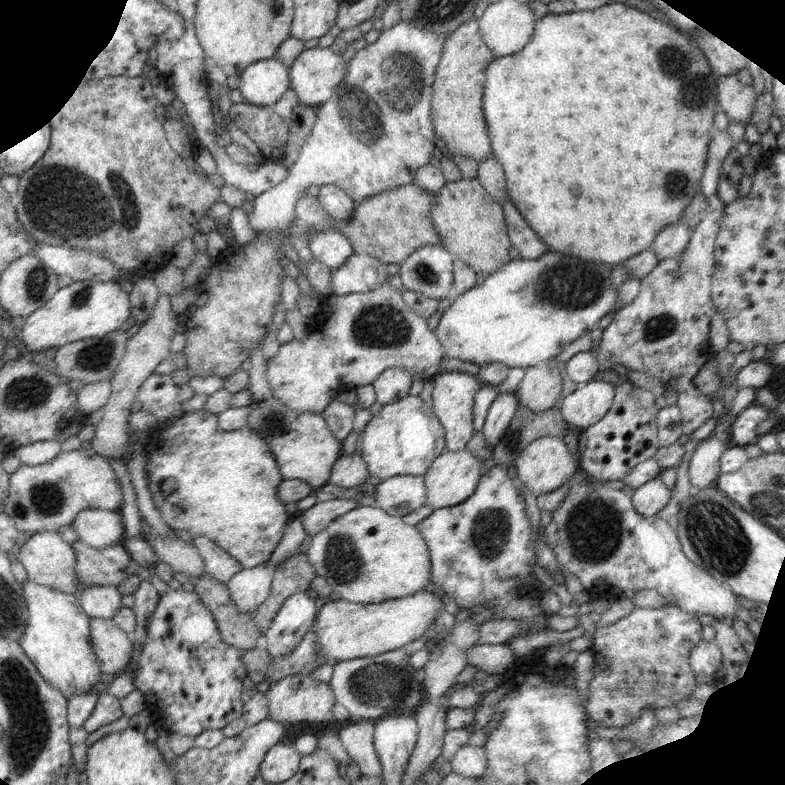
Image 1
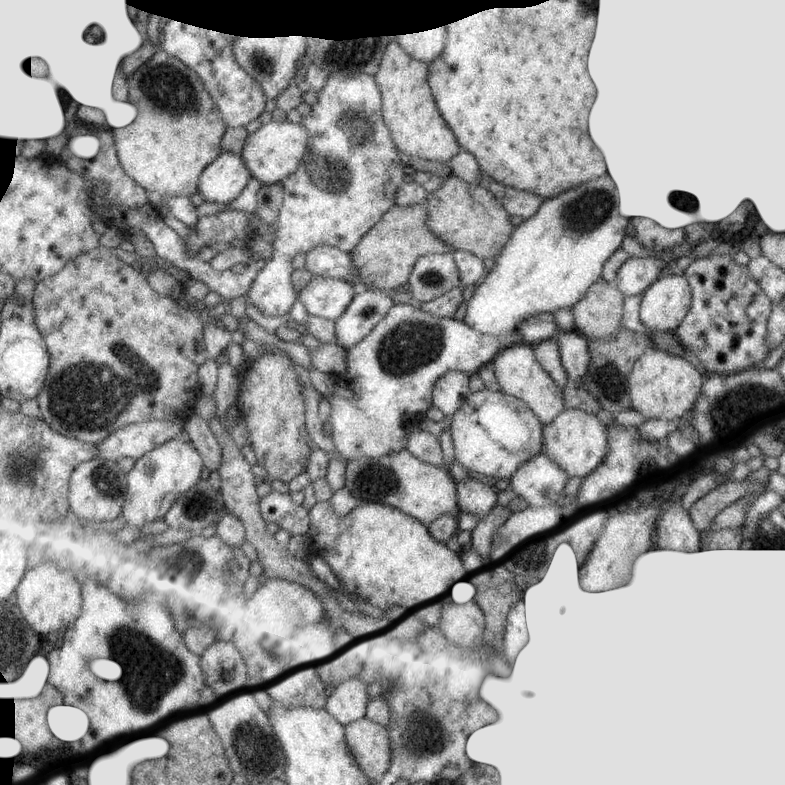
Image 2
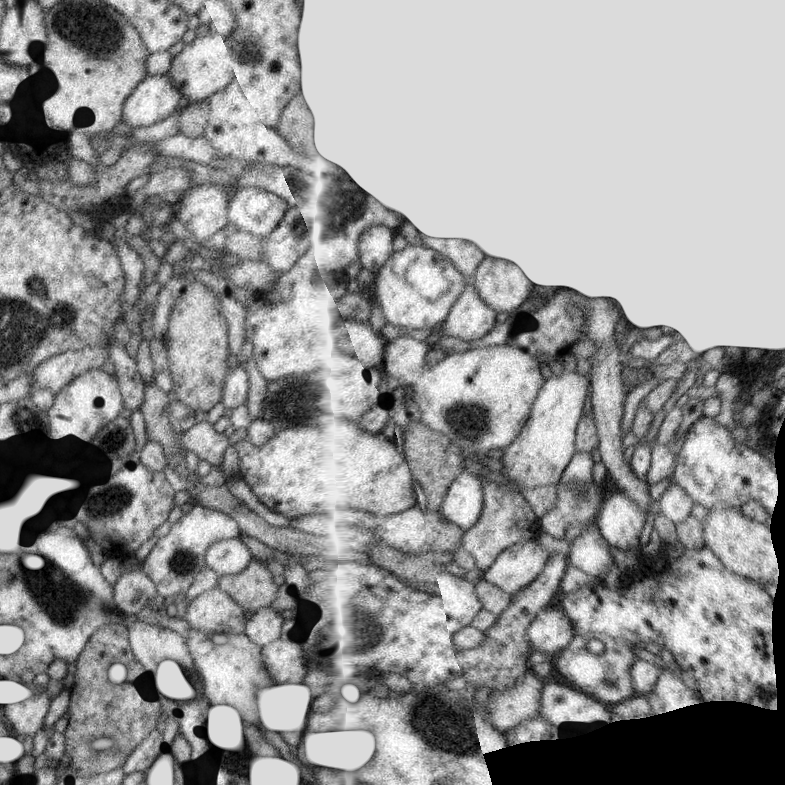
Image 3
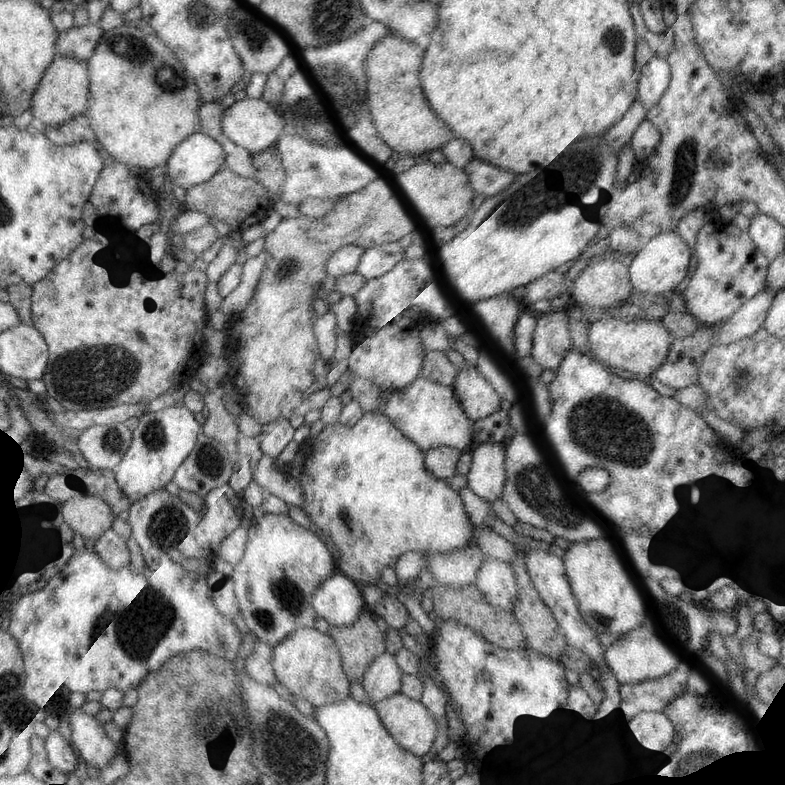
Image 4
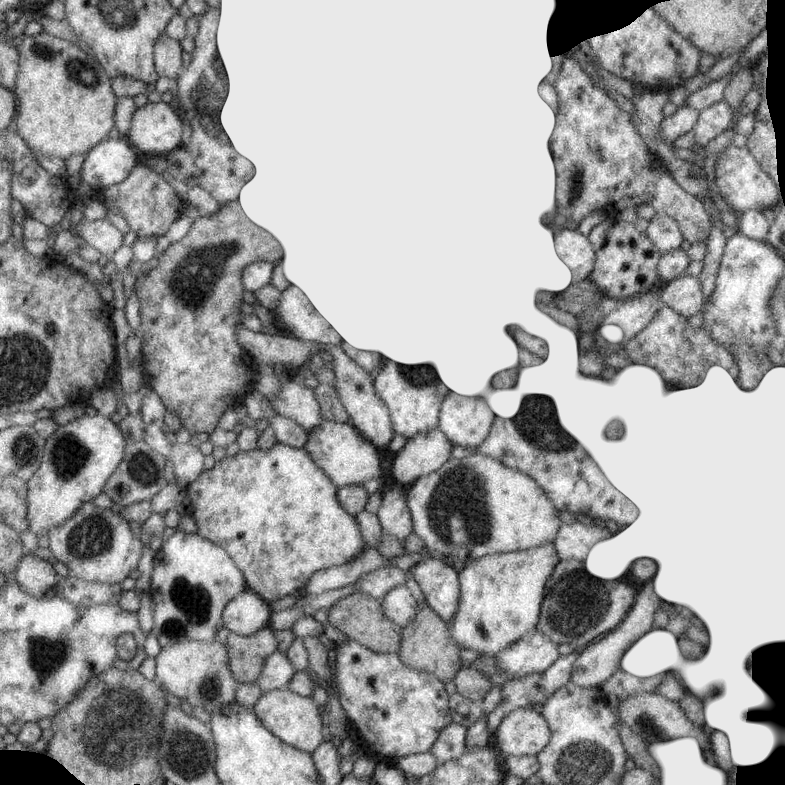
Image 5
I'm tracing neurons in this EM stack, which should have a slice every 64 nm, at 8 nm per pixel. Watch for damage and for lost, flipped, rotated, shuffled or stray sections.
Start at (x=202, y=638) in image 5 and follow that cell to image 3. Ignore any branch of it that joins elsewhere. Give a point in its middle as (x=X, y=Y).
(x=173, y=563)

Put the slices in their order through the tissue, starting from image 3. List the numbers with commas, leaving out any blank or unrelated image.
3, 2, 1, 4, 5

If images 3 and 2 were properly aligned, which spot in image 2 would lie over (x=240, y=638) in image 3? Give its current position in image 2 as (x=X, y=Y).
(x=320, y=712)

